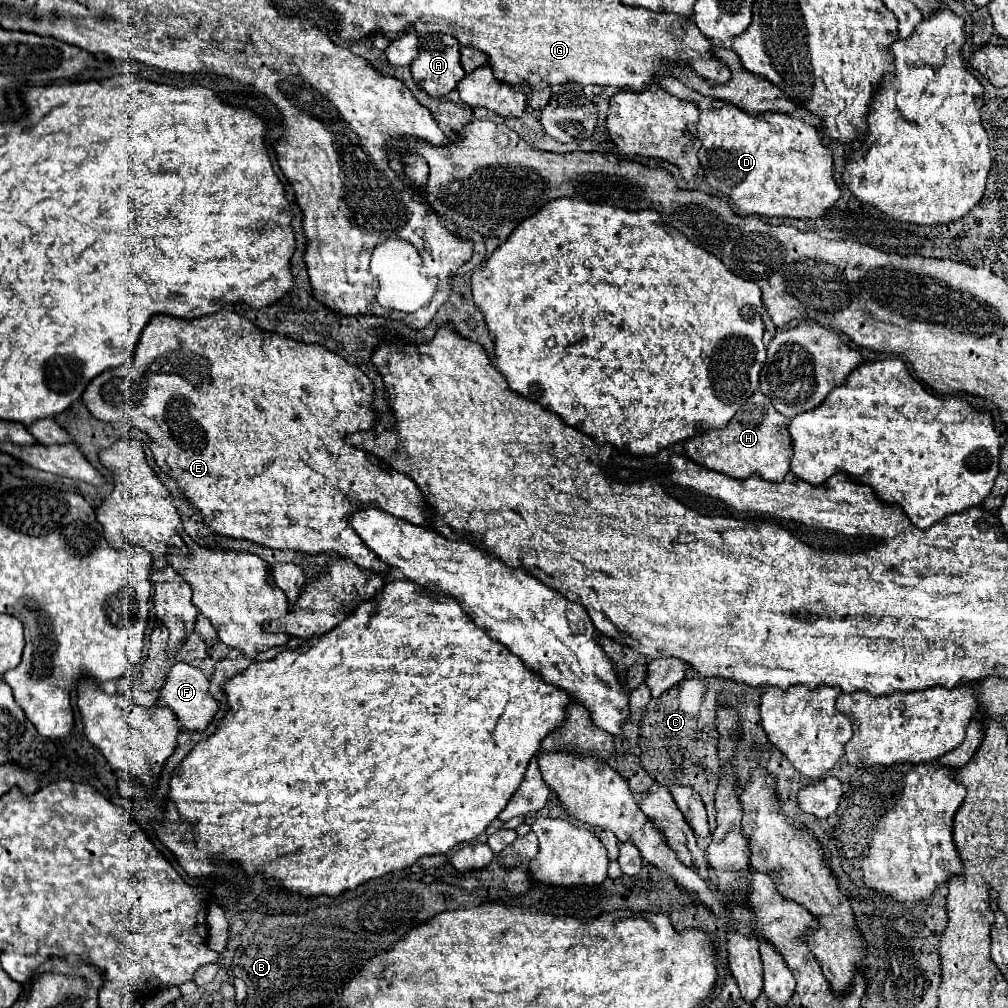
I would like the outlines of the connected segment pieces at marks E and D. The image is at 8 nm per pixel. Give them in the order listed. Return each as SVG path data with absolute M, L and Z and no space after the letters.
M221 309L213 315L205 315L205 317L191 319L191 321L171 317L171 315L153 315L151 323L141 333L141 339L139 339L133 359L129 359L129 363L125 363L121 367L107 369L101 375L97 375L87 385L87 389L83 391L83 397L81 397L81 401L85 403L89 413L93 417L97 417L99 421L107 421L107 423L123 421L123 423L129 423L129 425L137 427L139 431L147 433L147 437L151 439L151 451L155 455L157 465L165 473L169 473L177 481L177 485L183 489L183 495L189 501L193 501L197 509L201 509L203 519L211 525L211 529L215 533L225 535L225 537L249 539L253 543L259 543L259 545L265 545L271 549L297 549L297 551L305 551L305 553L335 551L341 557L357 563L361 569L385 573L387 565L381 563L379 557L373 555L373 551L367 549L367 545L349 527L347 517L353 511L359 511L365 507L379 507L379 509L383 509L395 517L407 519L411 523L419 523L419 525L429 525L429 523L425 517L423 495L407 475L393 471L391 467L381 463L381 459L377 459L375 455L369 455L367 451L357 451L355 447L351 447L349 443L343 441L345 435L349 435L349 433L373 427L375 413L371 409L371 399L373 399L373 385L371 385L369 377L359 367L347 363L343 357L335 355L333 351L329 351L317 343L303 343L303 341L289 339L281 333L263 331L253 321L249 321L229 309Z
M727 103L723 109L701 111L699 121L691 125L691 133L701 141L699 161L709 185L715 191L729 195L741 213L781 219L817 219L841 195L841 189L833 179L831 147L823 143L813 125L797 117L775 111L749 115L747 111L741 111L739 107Z

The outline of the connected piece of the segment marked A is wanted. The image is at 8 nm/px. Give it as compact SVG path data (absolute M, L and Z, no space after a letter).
M453 35L419 37L419 55L411 63L415 81L431 97L445 97L465 77L459 59L459 43Z

